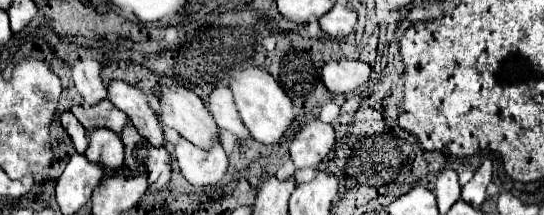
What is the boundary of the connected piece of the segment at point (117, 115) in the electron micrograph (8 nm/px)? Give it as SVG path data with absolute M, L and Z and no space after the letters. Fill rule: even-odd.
M106 99L104 101L98 101L96 105L90 105L90 107L84 107L84 105L76 105L70 109L78 121L86 127L86 129L96 129L96 127L108 127L116 133L122 131L122 127L126 125L126 115L122 111L118 111L112 103L108 103Z

